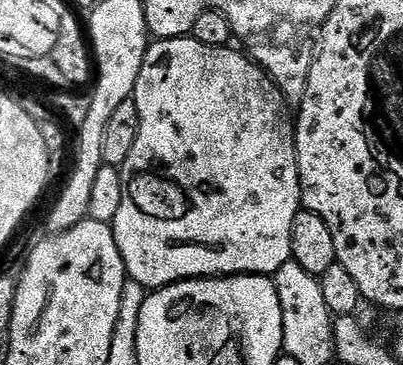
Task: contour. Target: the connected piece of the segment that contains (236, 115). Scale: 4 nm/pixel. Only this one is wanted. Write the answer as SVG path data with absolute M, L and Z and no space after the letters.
M191 35L179 36L178 38L170 38L169 40L156 40L149 43L148 53L144 56L142 62L142 70L138 74L138 82L136 83L136 91L134 99L138 106L138 118L140 125L138 126L138 142L134 142L134 150L130 150L130 158L126 158L123 168L120 169L120 177L122 178L122 207L119 208L118 214L112 220L112 233L118 242L118 250L122 254L122 262L127 279L138 282L142 287L149 290L164 288L168 284L177 284L179 280L202 280L205 276L270 276L275 277L276 271L282 266L286 266L286 262L292 259L292 227L294 226L294 218L302 211L300 203L300 175L298 174L298 162L296 161L296 129L294 127L293 117L288 116L288 108L284 105L286 100L285 93L276 87L272 77L260 67L259 64L253 62L247 55L244 56L240 52L235 52L235 47L215 48L214 46L202 46L202 42L193 40Z

